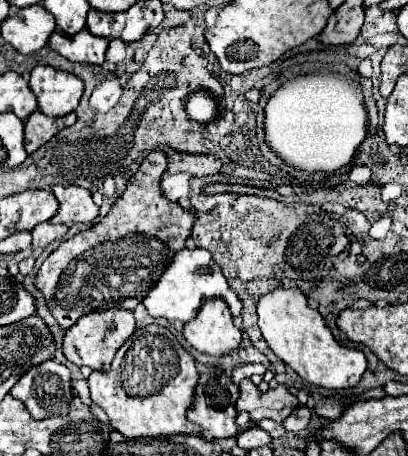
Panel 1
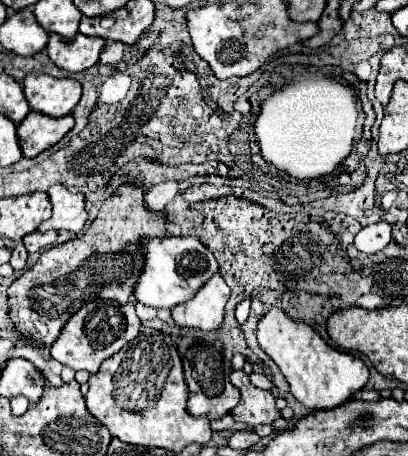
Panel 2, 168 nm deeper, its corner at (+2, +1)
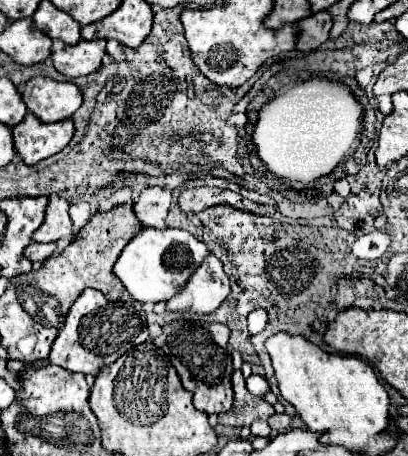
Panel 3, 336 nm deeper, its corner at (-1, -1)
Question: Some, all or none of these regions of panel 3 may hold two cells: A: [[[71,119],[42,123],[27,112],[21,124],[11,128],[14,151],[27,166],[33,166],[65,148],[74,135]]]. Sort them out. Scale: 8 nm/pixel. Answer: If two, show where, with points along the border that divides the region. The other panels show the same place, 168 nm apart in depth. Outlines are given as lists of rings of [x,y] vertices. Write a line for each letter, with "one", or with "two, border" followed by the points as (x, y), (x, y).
A: one

